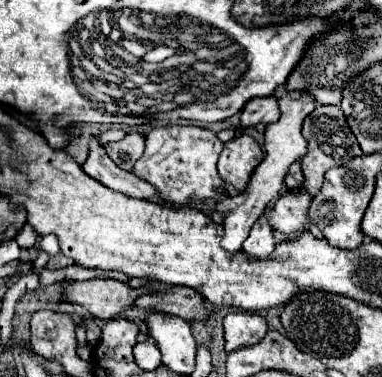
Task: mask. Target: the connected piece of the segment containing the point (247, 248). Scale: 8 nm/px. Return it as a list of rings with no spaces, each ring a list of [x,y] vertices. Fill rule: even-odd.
[[[262,216],[252,226],[252,232],[250,232],[248,240],[244,242],[244,252],[248,254],[250,260],[266,260],[274,252],[274,246],[276,246],[276,242],[272,236],[272,228],[268,226],[266,216]]]

